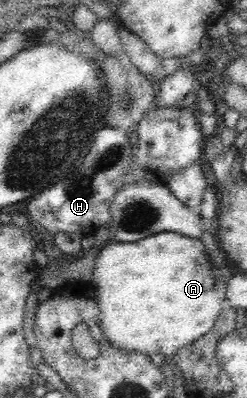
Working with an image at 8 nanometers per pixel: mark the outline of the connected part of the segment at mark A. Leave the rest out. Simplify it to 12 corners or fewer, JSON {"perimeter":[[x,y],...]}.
{"perimeter":[[200,239],[99,248],[89,280],[114,347],[170,361],[227,284]]}

